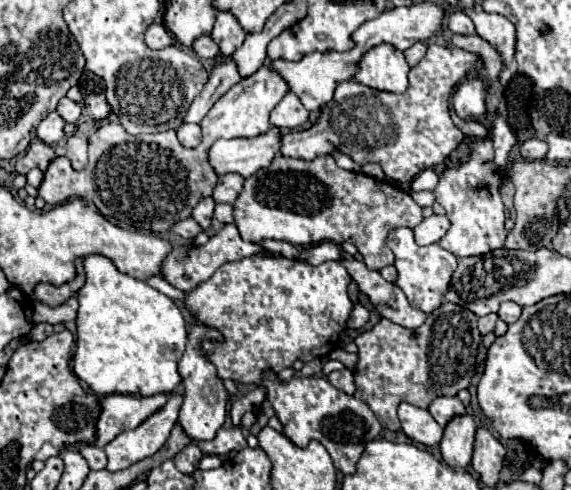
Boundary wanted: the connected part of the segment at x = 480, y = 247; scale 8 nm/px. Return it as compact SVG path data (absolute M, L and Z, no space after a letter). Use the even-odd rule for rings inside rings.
M490 138L474 140L470 144L472 156L458 168L446 168L440 172L442 180L434 190L436 202L442 204L452 226L448 234L440 240L440 246L450 250L454 256L482 256L504 246L504 204L500 198L502 170L494 166L494 148Z

